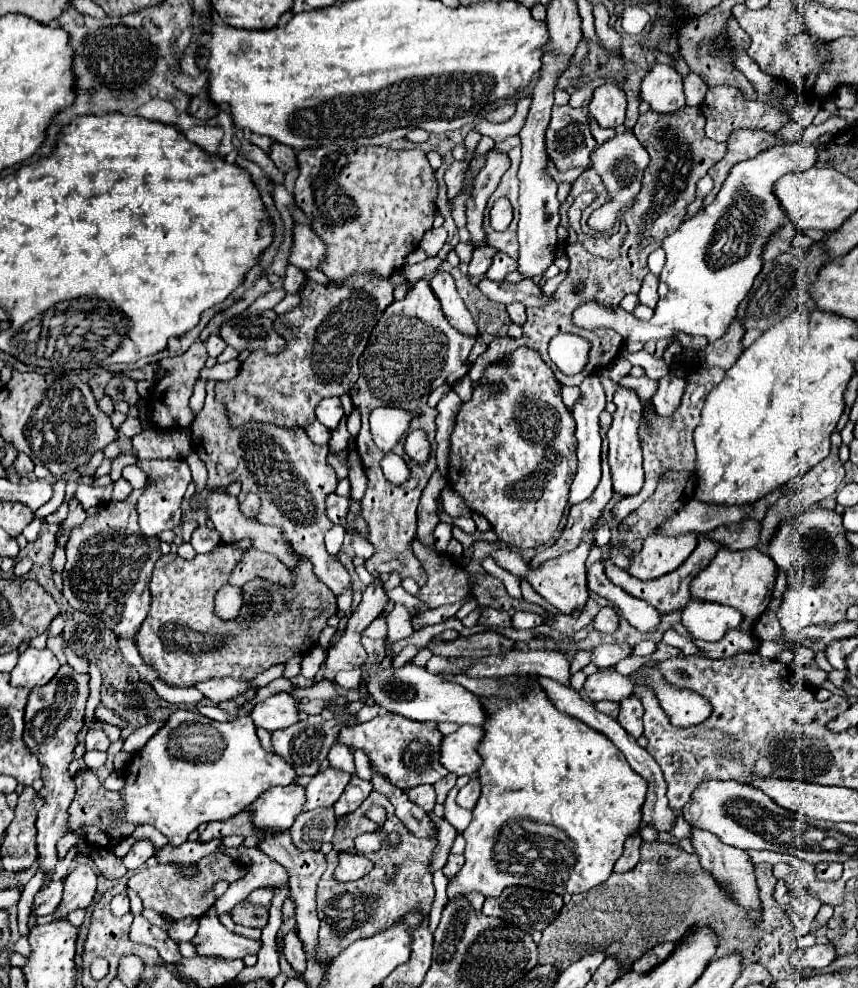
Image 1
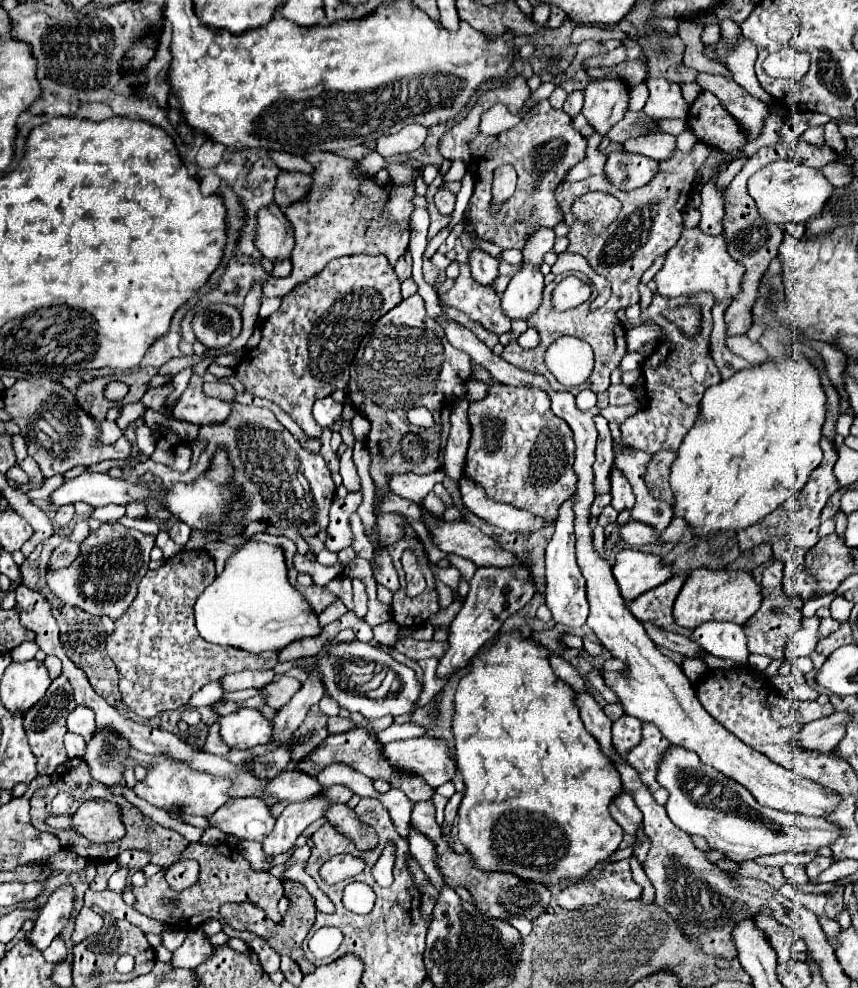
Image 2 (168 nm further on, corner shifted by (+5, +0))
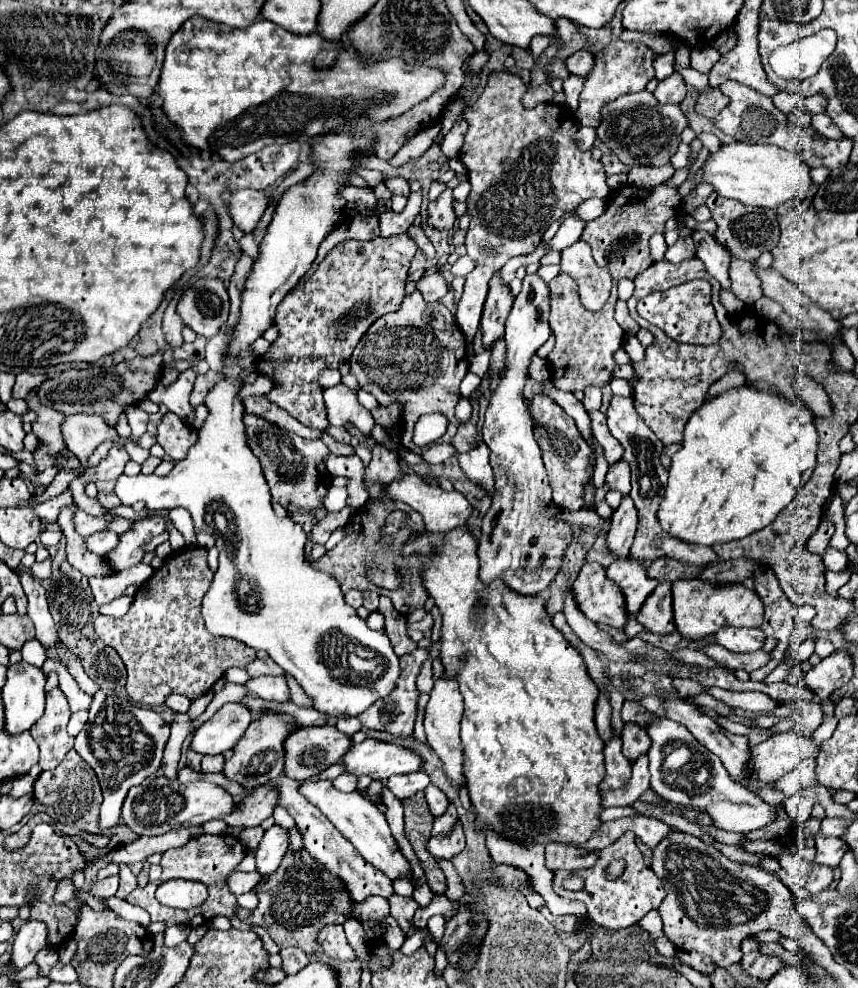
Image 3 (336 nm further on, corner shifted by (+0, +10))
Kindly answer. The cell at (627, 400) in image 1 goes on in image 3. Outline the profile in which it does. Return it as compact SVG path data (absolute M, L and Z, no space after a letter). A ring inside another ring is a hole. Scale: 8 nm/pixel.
M623 496L621 506L611 516L611 530L607 532L609 548L625 558L633 544L633 536L637 530L637 508L633 506L631 496Z

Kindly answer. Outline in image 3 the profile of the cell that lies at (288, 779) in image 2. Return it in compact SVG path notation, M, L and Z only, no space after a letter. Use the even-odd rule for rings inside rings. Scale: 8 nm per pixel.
M307 778L307 780L299 782L299 790L313 806L317 806L333 822L333 826L357 848L357 852L369 864L383 870L391 880L407 878L407 876L413 878L407 858L395 846L393 834L389 830L389 824L387 824L385 816L377 810L377 806L371 800L367 800L359 792L349 792L349 794L339 792L339 790L335 790L335 786L329 780L311 780L311 778Z

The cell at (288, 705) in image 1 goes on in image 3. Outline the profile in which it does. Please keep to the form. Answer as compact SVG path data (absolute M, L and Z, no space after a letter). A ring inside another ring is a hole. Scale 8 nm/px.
M229 702L221 706L213 718L197 728L191 748L201 754L221 754L241 740L241 734L251 724L251 710L241 702Z

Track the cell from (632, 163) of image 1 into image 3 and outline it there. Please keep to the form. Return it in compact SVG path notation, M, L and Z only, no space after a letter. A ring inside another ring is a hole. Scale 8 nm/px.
M671 164L665 166L633 166L629 170L629 184L637 188L651 188L657 186L673 176L675 168Z

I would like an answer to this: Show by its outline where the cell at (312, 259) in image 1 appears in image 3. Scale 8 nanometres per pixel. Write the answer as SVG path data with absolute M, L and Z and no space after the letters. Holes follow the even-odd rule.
M239 190L225 198L231 206L231 216L235 226L243 234L253 234L261 216L265 214L265 206L269 206L269 196L257 190Z

